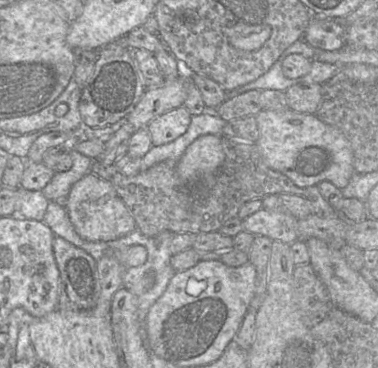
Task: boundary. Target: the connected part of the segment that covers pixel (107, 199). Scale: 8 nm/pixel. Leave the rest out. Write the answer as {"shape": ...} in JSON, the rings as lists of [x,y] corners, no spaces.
{"shape":[[[87,174],[71,188],[63,203],[75,232],[87,241],[114,241],[135,230],[133,216],[113,185],[104,179]]]}

